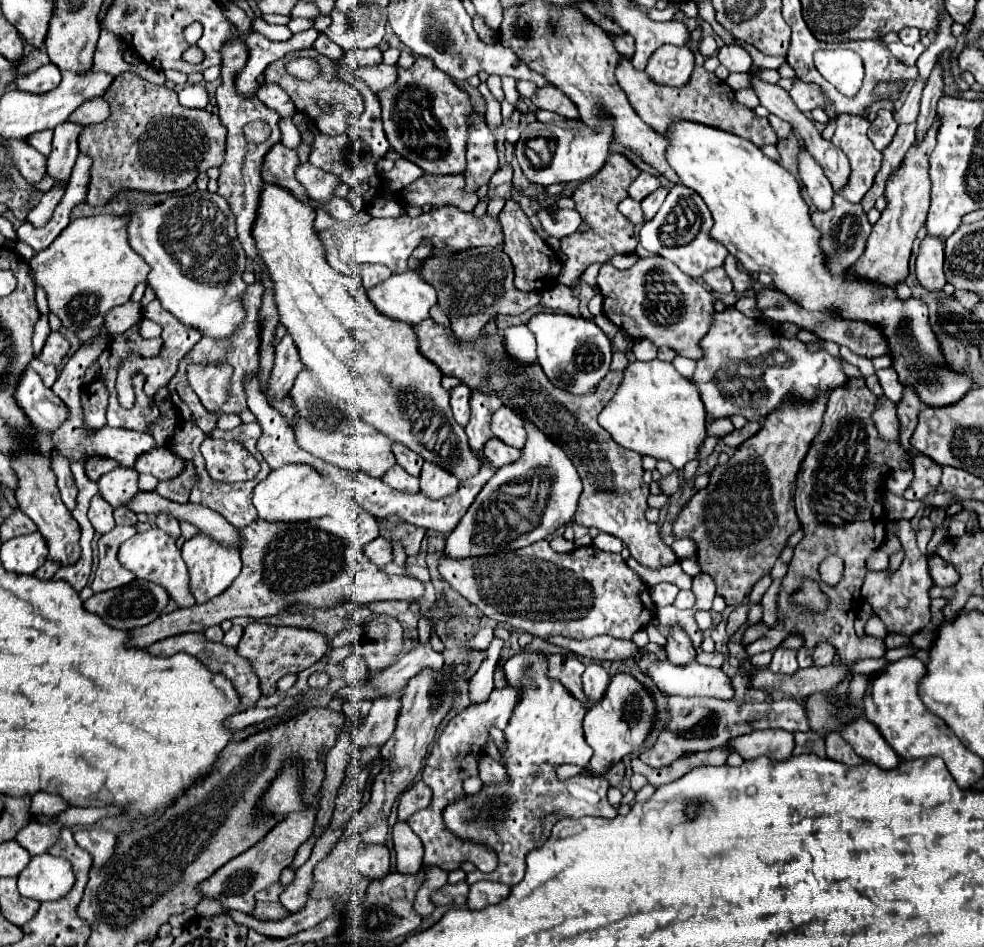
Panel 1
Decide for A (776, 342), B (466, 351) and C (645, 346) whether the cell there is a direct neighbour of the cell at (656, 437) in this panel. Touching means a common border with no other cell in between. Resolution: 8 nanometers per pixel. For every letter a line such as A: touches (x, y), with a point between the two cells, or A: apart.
A: touches (700, 398)
B: touches (607, 431)
C: touches (646, 360)

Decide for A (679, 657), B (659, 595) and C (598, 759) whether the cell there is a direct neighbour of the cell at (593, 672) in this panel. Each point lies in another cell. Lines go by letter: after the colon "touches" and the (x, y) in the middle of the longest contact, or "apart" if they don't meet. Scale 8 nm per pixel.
A: apart
B: apart
C: touches (604, 693)

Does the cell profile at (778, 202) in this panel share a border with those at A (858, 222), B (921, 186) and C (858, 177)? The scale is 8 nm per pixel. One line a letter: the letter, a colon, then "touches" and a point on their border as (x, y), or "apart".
A: touches (822, 249)
B: touches (869, 281)
C: apart

